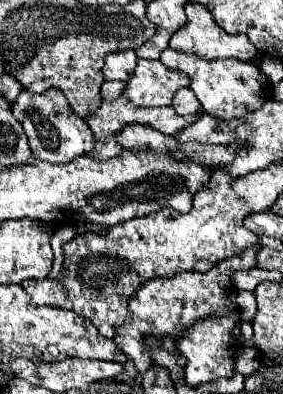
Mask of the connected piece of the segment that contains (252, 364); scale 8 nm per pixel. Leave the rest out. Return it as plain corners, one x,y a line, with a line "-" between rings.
240,347
236,351
236,359
234,359
236,367
234,371
248,377
248,375
254,375
254,369
260,367
260,361
258,361
258,351
254,347

